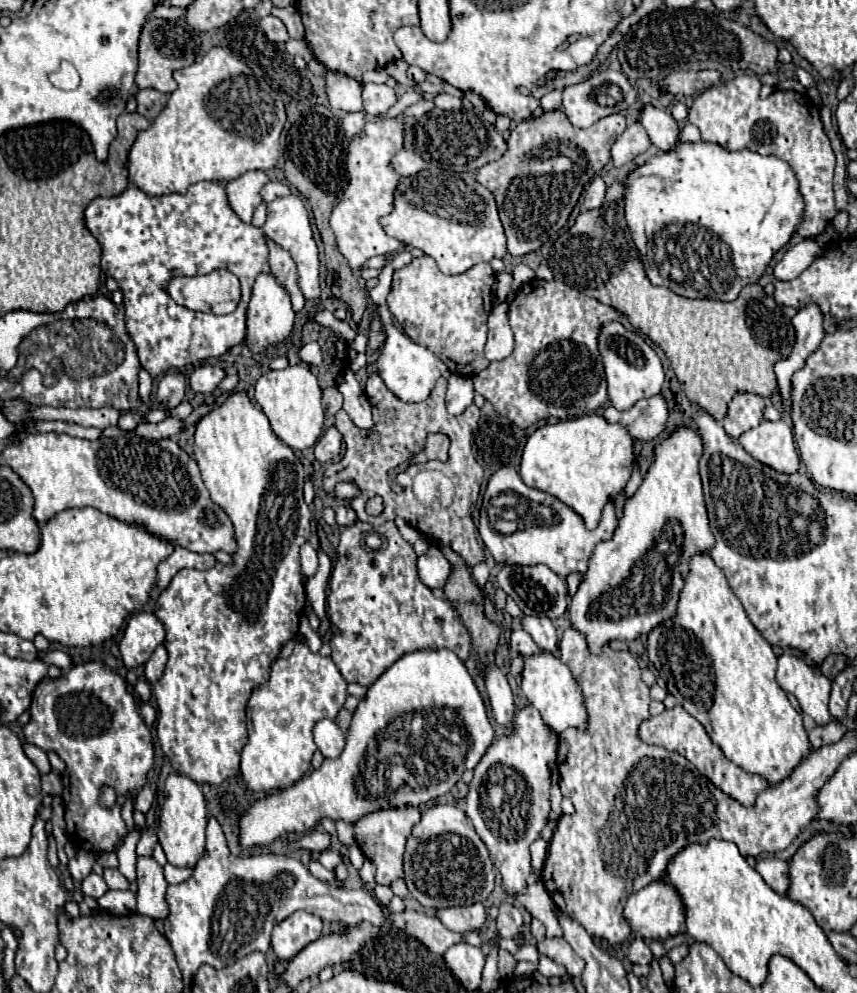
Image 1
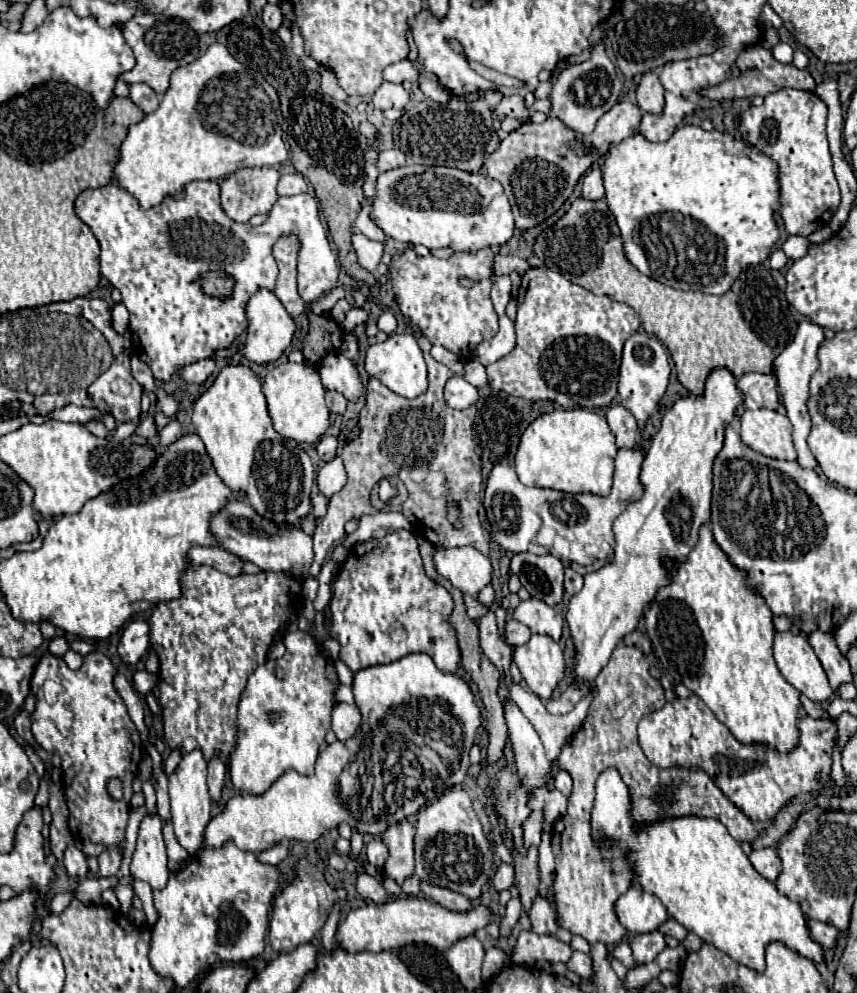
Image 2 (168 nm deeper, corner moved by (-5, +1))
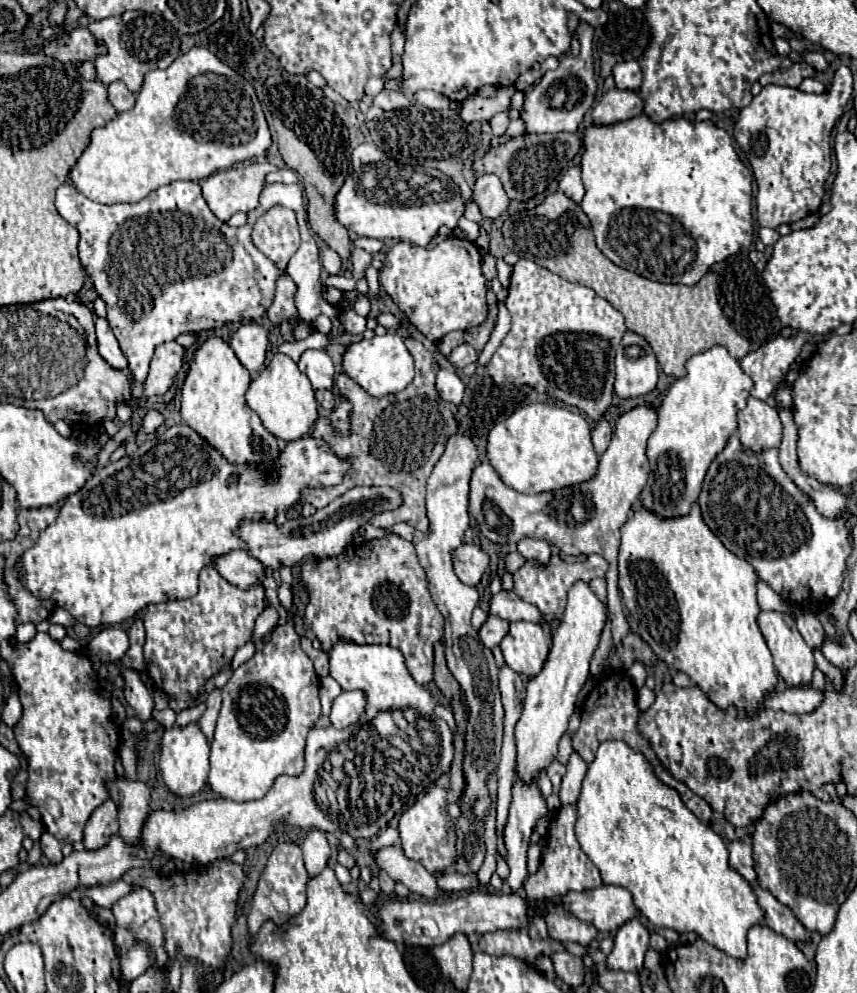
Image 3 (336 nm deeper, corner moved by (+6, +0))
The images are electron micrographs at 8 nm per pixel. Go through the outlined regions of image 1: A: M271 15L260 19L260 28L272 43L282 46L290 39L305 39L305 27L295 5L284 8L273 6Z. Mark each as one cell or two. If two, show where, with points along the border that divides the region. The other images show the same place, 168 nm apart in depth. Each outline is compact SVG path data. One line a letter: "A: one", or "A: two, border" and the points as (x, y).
A: two, border (271, 14), (281, 21), (289, 37)

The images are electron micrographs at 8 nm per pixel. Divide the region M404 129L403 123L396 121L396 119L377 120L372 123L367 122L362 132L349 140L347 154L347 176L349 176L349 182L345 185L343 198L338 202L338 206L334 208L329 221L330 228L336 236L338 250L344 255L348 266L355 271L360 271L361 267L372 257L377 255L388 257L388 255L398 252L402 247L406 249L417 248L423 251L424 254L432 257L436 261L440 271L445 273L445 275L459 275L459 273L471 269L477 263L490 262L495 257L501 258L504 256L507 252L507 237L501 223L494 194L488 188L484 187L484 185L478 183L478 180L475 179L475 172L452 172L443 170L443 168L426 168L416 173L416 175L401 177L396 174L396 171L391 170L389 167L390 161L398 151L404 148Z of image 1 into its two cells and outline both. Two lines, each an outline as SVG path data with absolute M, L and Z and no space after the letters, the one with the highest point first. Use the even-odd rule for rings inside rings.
M396 119L377 120L372 123L367 122L362 132L349 140L347 154L349 182L344 187L343 198L338 202L338 206L334 208L334 212L331 213L329 225L336 236L338 250L344 255L348 266L355 271L360 271L361 267L372 257L377 255L388 257L388 255L402 249L402 244L395 237L390 237L382 230L379 219L390 213L394 202L395 187L401 179L396 171L391 170L389 163L394 155L404 148L404 129L403 123L396 121Z
M426 168L416 175L401 177L394 191L390 213L380 217L382 230L395 237L406 249L417 248L432 257L445 275L459 275L477 263L501 258L507 252L507 237L501 223L494 194L475 179L475 172L452 172Z

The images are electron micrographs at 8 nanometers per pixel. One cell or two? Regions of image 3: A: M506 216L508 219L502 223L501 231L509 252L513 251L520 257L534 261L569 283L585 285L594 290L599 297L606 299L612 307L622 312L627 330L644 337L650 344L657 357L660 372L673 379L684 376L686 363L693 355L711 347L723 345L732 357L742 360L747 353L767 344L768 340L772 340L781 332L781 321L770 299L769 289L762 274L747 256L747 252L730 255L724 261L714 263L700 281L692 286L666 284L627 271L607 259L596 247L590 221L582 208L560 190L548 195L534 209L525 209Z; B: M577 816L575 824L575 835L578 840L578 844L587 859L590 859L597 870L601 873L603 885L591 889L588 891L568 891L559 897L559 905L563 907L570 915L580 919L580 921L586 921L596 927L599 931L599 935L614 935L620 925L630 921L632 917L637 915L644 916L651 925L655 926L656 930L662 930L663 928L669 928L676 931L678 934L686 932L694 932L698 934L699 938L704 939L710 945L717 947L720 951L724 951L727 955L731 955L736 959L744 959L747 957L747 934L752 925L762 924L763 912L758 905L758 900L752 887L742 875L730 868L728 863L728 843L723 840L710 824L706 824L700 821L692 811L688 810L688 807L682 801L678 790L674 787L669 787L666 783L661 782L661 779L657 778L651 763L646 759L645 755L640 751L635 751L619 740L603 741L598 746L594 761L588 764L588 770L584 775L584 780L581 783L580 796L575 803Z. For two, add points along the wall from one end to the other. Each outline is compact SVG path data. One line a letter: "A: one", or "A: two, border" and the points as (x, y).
A: one
B: two, border (603, 884), (623, 886), (631, 896), (638, 914)

